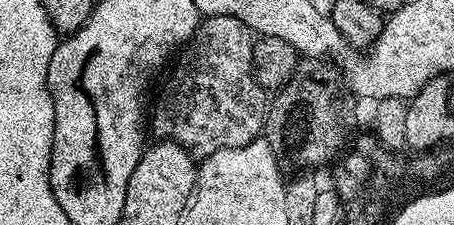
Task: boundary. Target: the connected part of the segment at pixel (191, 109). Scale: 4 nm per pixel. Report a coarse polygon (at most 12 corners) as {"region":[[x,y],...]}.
{"region":[[208,16],[149,116],[195,158],[264,135],[256,37]]}

